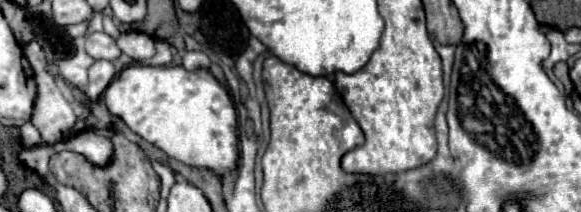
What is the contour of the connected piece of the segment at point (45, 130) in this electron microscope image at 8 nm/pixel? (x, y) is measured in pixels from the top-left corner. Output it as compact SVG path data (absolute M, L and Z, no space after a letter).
M37 42L27 44L25 56L33 66L35 82L37 82L37 98L35 98L31 122L47 144L59 142L63 134L67 134L75 126L77 122L75 110L57 88L53 74L47 72L41 46Z

